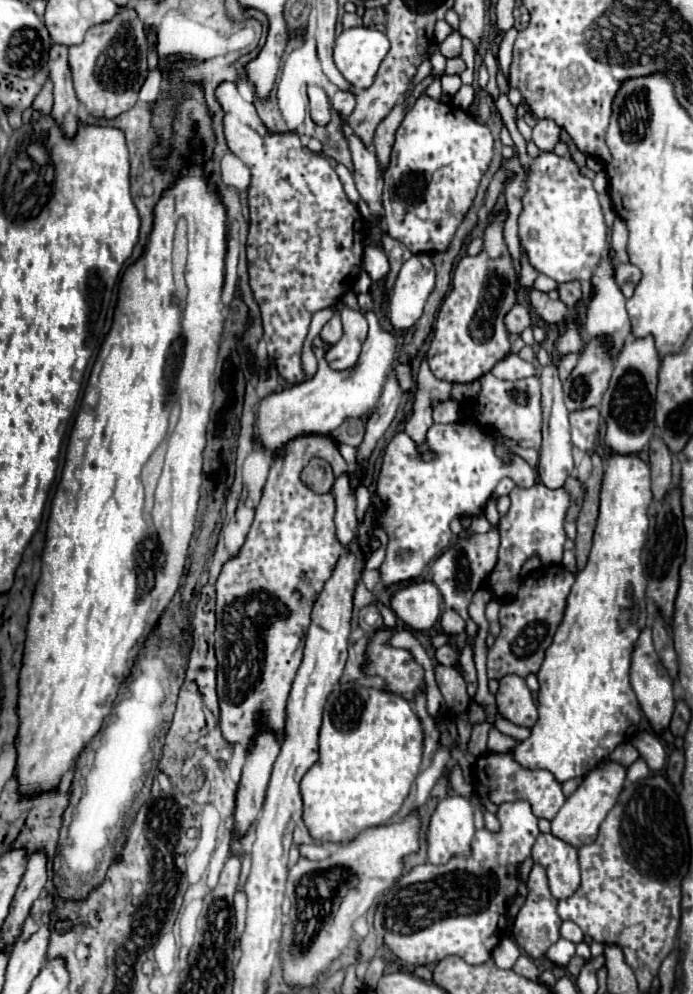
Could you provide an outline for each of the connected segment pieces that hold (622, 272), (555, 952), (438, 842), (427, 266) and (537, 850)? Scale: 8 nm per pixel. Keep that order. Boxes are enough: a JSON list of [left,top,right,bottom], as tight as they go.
[[616,263,640,299],[546,938,576,967],[428,795,474,863],[390,255,434,329],[532,833,580,897]]

